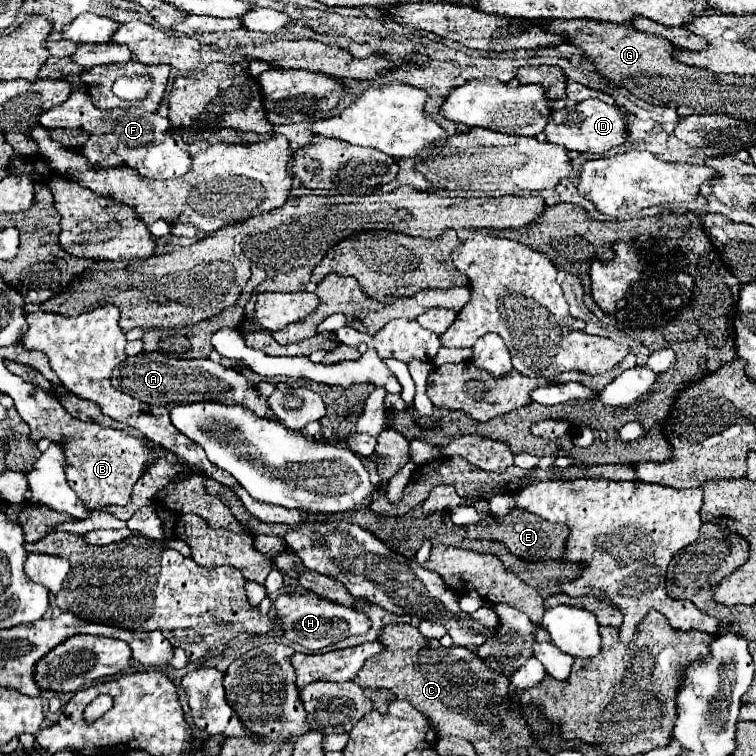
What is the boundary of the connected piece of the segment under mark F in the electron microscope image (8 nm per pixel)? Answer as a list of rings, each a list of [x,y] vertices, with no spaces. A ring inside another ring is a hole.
[[[73,84],[71,96],[63,104],[43,112],[39,122],[43,128],[85,130],[89,134],[89,140],[81,148],[77,148],[83,156],[87,156],[91,162],[97,162],[105,160],[105,156],[109,154],[117,154],[129,168],[149,180],[177,178],[191,168],[189,152],[183,152],[173,140],[173,136],[167,132],[167,118],[159,116],[157,112],[147,112],[143,108],[113,108],[109,112],[97,110],[85,86]]]

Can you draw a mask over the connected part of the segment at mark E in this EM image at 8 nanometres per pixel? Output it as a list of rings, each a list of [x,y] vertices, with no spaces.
[[[515,508],[513,512],[505,516],[493,516],[489,514],[485,520],[477,524],[465,526],[467,538],[485,538],[485,540],[497,540],[507,546],[511,554],[525,562],[537,562],[537,560],[559,560],[565,554],[565,540],[569,536],[569,528],[565,524],[551,524],[535,514],[529,514],[525,510]]]

